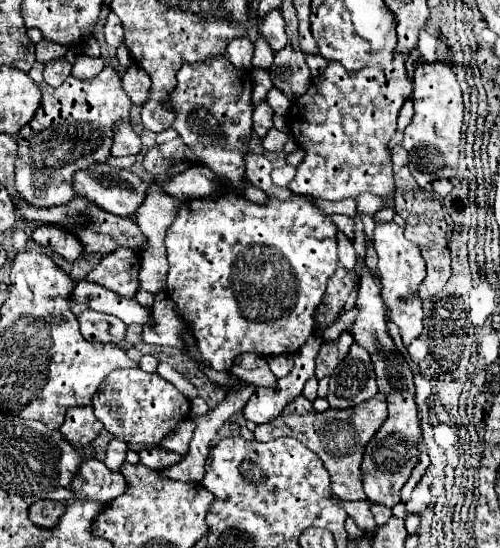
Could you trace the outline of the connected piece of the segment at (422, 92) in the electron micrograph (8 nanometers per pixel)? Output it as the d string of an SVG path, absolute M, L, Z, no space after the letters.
M441 62L423 64L415 68L413 76L413 106L415 114L405 128L401 146L415 158L409 160L409 170L419 186L427 186L439 178L453 178L457 174L459 140L463 126L463 98L455 72Z

